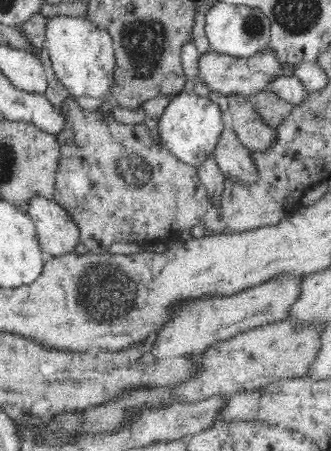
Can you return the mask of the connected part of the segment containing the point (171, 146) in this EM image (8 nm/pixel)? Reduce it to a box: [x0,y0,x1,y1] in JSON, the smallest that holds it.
[155,91,224,166]

